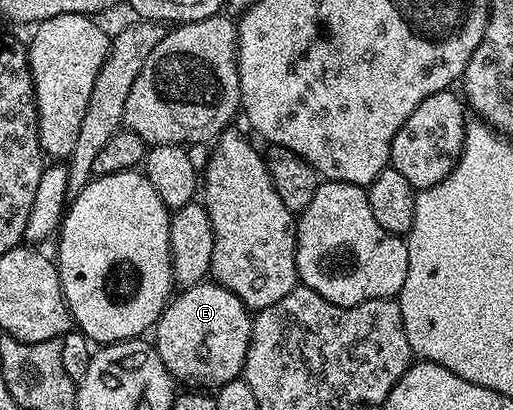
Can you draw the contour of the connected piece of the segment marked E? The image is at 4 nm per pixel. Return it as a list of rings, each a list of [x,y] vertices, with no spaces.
[[[211,279],[177,292],[154,326],[156,350],[173,382],[196,391],[215,391],[237,380],[244,372],[252,318],[238,295]]]

